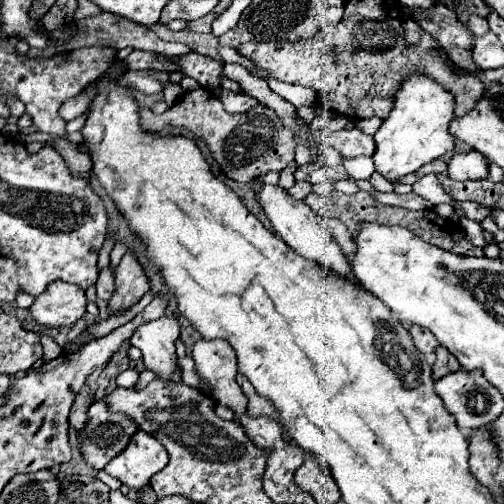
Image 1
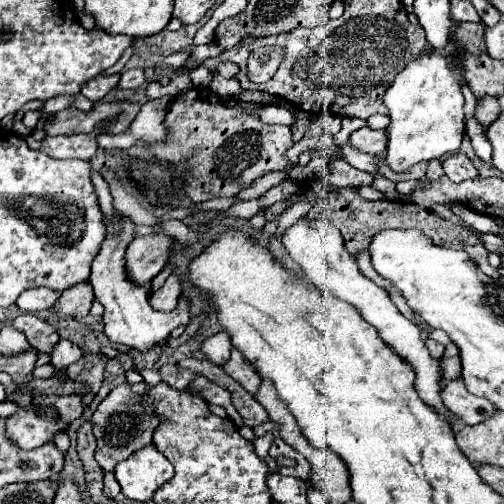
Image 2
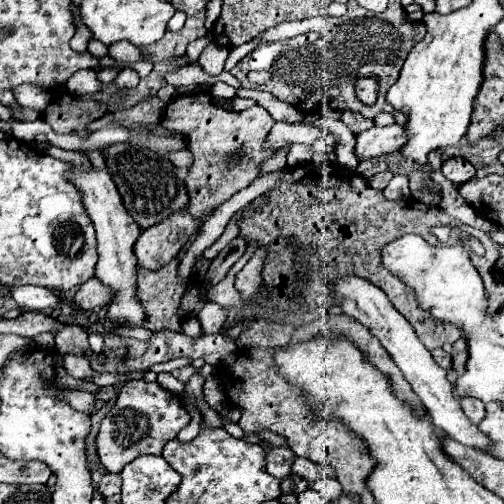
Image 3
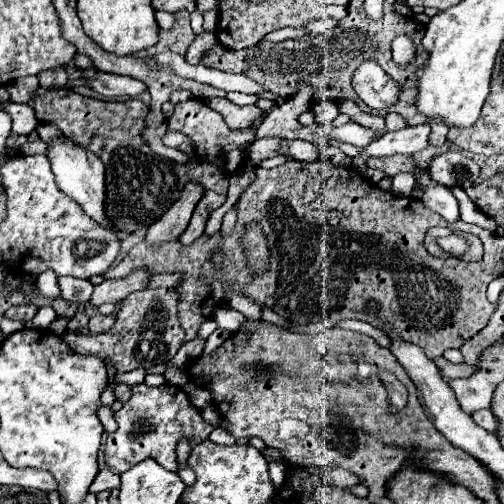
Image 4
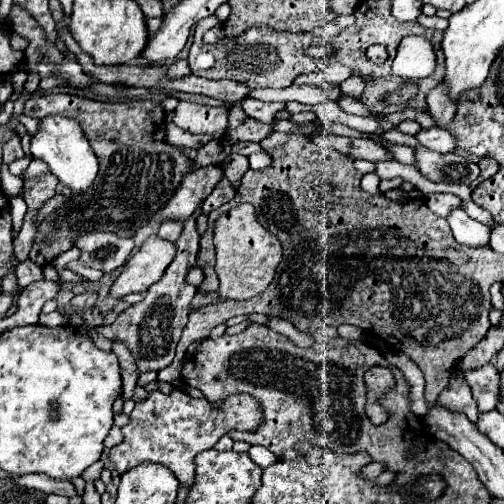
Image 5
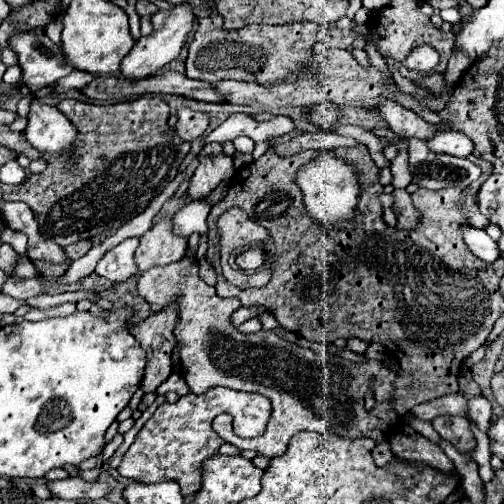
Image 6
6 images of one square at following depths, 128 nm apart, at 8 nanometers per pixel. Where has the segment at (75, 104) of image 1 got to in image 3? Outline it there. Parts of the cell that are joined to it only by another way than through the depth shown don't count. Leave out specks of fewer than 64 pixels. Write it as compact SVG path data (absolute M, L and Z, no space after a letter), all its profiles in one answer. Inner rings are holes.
M254 39L238 47L230 48L229 56L226 59L224 70L230 71L242 58L251 53L262 41ZM78 70L76 74L70 76L70 80L66 82L68 92L78 94L78 96L92 96L100 90L100 82L96 78L94 70Z

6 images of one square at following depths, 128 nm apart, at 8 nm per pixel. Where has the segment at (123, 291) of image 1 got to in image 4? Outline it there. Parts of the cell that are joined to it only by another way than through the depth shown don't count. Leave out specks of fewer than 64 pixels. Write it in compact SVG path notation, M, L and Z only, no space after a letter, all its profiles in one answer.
M188 182L184 186L180 200L176 200L176 204L172 204L172 208L156 224L150 226L146 242L148 244L162 244L162 242L170 242L170 240L178 240L178 236L186 230L190 216L192 216L196 204L200 202L202 194L204 194L202 184Z

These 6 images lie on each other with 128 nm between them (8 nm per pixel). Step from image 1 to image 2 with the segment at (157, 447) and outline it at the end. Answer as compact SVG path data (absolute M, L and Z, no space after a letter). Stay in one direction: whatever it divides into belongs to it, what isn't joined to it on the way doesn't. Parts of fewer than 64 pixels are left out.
M152 444L142 448L140 452L134 452L128 460L120 462L114 474L122 486L122 494L128 500L148 502L152 500L156 488L172 480L174 468L168 458Z

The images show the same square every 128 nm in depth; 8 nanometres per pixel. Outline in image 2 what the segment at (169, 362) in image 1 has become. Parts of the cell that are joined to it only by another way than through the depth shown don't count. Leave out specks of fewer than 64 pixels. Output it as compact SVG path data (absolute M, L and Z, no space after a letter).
M104 216L104 224L106 224L106 238L104 238L104 244L100 244L100 252L96 254L96 260L92 262L92 274L90 274L90 284L94 286L94 296L104 306L104 334L114 344L124 344L128 348L146 352L146 350L154 348L154 342L168 338L176 326L188 324L190 306L188 306L186 298L182 296L178 300L178 308L172 310L172 314L156 312L148 304L148 288L132 282L126 274L124 252L126 252L128 244L136 238L134 222L128 216L122 216L118 232L112 228L112 220L106 216Z

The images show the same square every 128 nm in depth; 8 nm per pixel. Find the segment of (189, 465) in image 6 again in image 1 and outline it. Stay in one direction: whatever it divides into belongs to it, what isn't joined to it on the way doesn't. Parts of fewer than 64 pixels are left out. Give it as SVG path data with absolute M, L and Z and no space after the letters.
M104 400L94 402L88 410L88 424L82 430L82 458L94 470L100 470L124 452L138 430L138 424L130 416L110 412Z

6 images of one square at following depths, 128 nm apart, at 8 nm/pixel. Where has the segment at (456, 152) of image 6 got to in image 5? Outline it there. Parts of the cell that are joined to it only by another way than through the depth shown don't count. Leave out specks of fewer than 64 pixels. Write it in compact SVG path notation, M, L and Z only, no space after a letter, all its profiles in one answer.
M428 128L428 130L420 130L416 134L418 142L434 152L446 154L446 152L454 152L456 146L456 138L452 134L448 134L444 128Z

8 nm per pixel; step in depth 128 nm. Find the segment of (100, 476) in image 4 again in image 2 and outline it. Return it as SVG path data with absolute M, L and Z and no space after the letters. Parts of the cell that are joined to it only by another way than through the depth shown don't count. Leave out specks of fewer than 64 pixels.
M106 472L104 474L104 494L108 498L114 498L116 494L120 494L120 484L118 480L114 478L114 472Z

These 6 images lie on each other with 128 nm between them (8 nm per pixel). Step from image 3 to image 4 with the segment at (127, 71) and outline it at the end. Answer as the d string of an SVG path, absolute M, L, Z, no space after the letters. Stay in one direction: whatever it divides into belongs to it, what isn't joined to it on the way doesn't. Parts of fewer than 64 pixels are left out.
M82 68L82 78L86 84L102 94L102 96L140 96L146 92L146 84L140 80L134 80L130 76L116 76L116 74L102 74L94 68Z

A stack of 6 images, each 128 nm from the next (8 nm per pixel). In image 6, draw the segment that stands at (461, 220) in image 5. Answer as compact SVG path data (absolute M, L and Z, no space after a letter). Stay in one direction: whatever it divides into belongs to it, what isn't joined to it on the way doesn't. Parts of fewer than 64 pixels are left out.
M470 226L464 230L464 240L472 250L472 254L476 254L486 264L494 264L500 258L498 244L484 230L476 230L474 226Z

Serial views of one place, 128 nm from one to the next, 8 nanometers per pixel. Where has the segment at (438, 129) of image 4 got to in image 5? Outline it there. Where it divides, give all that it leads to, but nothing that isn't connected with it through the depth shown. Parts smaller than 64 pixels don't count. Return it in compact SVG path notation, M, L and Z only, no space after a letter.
M440 84L426 94L426 104L428 104L428 110L430 110L432 118L442 128L454 118L456 106L452 104L452 100L448 100L448 92L444 92L444 88L440 88Z

